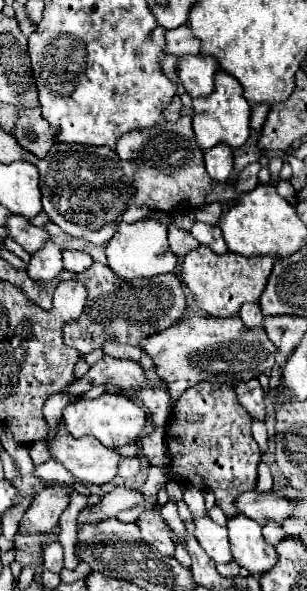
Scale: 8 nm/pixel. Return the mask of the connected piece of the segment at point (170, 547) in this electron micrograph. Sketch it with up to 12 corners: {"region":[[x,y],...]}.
{"region":[[158,508],[142,512],[136,524],[146,544],[174,556],[170,528]]}

